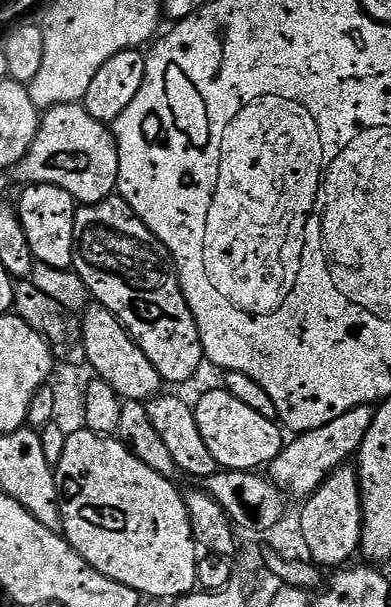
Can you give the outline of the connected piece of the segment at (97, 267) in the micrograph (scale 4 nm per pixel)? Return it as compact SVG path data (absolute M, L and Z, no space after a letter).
M110 196L104 198L102 202L96 202L90 206L82 205L80 209L77 210L74 234L76 237L75 269L77 275L81 277L83 284L87 284L90 295L92 295L100 305L106 306L106 308L125 325L127 332L139 344L139 348L143 348L147 360L151 360L151 364L155 364L155 368L159 372L162 383L169 384L170 382L170 384L176 384L195 375L195 370L199 368L200 362L206 359L205 350L201 347L201 337L199 336L197 321L191 312L191 308L187 304L187 300L183 296L181 280L177 277L177 268L173 264L173 255L170 254L168 248L166 248L166 246L145 227L145 221L138 218L133 209L125 203L124 198L120 196Z

